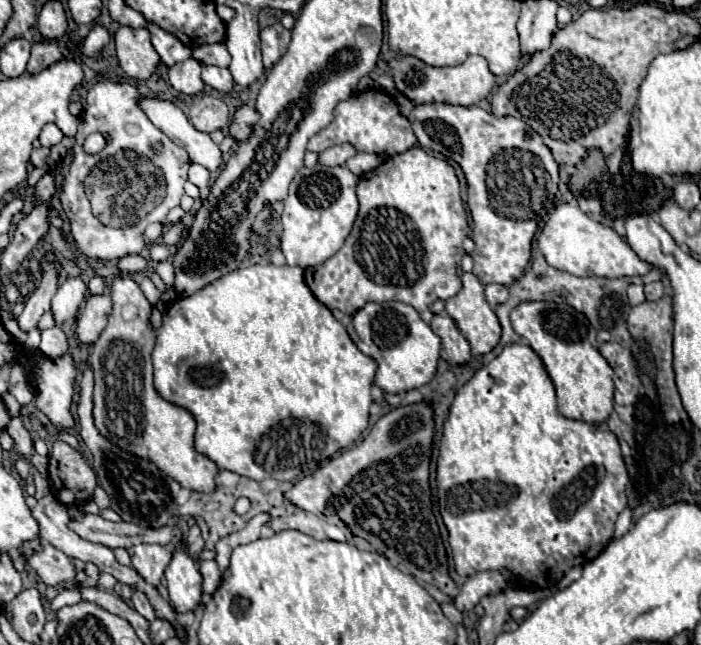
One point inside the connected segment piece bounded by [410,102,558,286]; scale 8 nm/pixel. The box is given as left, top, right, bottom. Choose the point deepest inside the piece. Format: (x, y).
(523, 175)

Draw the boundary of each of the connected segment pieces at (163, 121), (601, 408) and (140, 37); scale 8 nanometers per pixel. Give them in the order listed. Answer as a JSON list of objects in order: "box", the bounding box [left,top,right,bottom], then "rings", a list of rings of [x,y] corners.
[{"box":[140,96,222,172],"rings":[[[142,96],[140,100],[142,110],[150,116],[152,124],[158,126],[162,132],[166,132],[174,144],[182,146],[192,162],[198,162],[206,166],[210,172],[218,172],[222,166],[222,152],[220,148],[210,140],[206,132],[196,130],[186,114],[174,106],[172,102],[158,100],[158,98],[148,98]]]},{"box":[510,302,614,424],"rings":[[[522,302],[510,314],[514,330],[528,340],[542,358],[558,396],[558,412],[570,420],[604,424],[614,408],[614,370],[596,348],[596,330],[572,308],[558,308],[552,302]]]},{"box":[114,26,160,80],"rings":[[[122,26],[114,34],[116,54],[120,68],[138,80],[148,80],[156,66],[160,64],[160,56],[150,42],[150,32],[146,28],[130,28]]]}]

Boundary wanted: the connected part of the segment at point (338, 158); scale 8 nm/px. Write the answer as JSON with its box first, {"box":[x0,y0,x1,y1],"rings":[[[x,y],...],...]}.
{"box":[318,144,356,166],"rings":[[[340,144],[340,146],[332,146],[326,148],[322,152],[318,152],[318,164],[324,166],[344,166],[348,158],[352,158],[356,154],[356,148],[350,144]]]}

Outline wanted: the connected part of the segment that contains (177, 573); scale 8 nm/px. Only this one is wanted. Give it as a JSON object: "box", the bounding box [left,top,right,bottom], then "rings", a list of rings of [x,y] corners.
{"box":[164,544,202,612],"rings":[[[184,544],[176,546],[174,558],[164,576],[168,580],[168,594],[176,612],[194,612],[202,600],[202,576],[196,568],[196,562],[188,556]]]}

